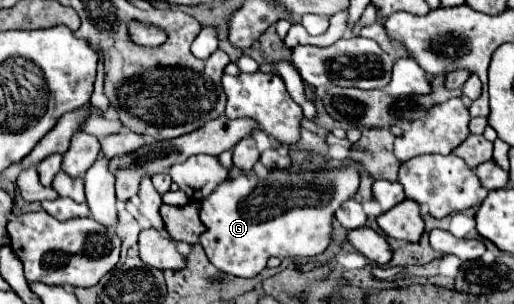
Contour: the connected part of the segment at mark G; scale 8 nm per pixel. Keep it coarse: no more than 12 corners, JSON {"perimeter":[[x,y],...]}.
{"perimeter":[[355,168],[227,178],[201,200],[215,268],[311,258]]}

